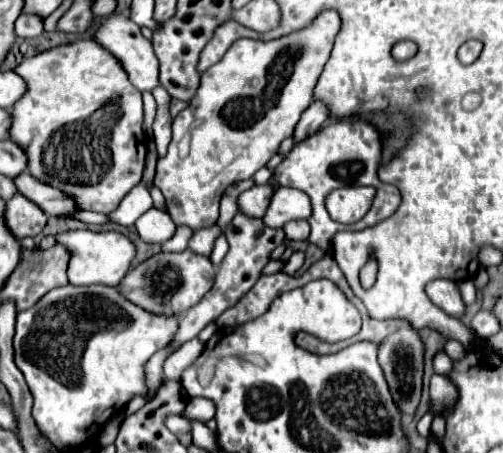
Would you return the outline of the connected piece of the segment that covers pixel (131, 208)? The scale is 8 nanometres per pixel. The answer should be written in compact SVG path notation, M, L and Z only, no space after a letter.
M153 140L148 143L148 152L145 159L145 173L139 181L139 187L135 187L127 197L123 197L123 205L119 205L113 213L107 215L111 223L117 225L135 225L135 221L153 207L149 187L153 187L153 175L157 164L157 151Z

